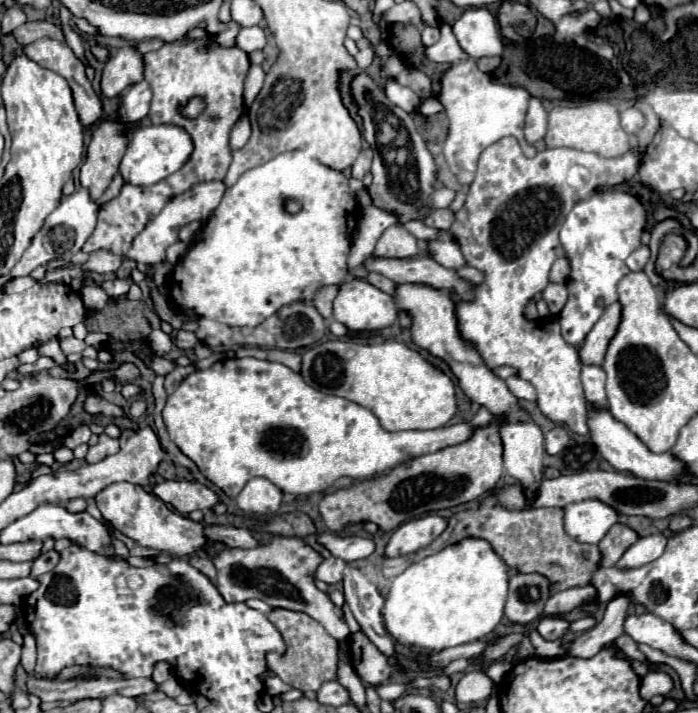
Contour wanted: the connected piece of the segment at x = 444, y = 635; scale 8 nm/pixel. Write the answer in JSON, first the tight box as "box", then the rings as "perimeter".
{"box":[383,539,509,651],"perimeter":[[[463,539],[409,565],[391,581],[383,607],[387,633],[407,647],[441,651],[481,641],[501,621],[509,585],[509,567],[483,539]]]}

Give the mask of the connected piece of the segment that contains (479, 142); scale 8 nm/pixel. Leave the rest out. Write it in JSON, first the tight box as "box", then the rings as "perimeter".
{"box":[439,59,537,185],"perimeter":[[[473,59],[451,65],[451,69],[441,77],[439,101],[445,105],[445,114],[449,121],[443,153],[451,173],[461,185],[469,185],[473,181],[481,151],[503,137],[515,137],[527,157],[533,157],[537,153],[537,149],[523,139],[523,123],[529,97],[531,95],[521,87],[493,83],[487,73],[477,69]]]}

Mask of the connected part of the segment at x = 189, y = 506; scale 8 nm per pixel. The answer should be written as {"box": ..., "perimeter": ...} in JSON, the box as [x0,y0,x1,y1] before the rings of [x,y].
{"box":[151,481,219,515],"perimeter":[[[159,481],[151,493],[181,515],[187,515],[195,509],[211,509],[219,503],[215,491],[197,481]]]}

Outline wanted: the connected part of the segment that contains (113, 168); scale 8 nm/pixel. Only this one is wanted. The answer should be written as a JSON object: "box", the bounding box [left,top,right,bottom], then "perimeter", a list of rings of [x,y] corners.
{"box":[81,119,131,201],"perimeter":[[[109,119],[93,131],[93,139],[87,149],[87,161],[81,167],[81,185],[89,189],[93,201],[101,197],[119,171],[123,151],[131,137],[131,133],[125,135],[123,129],[123,123]]]}

